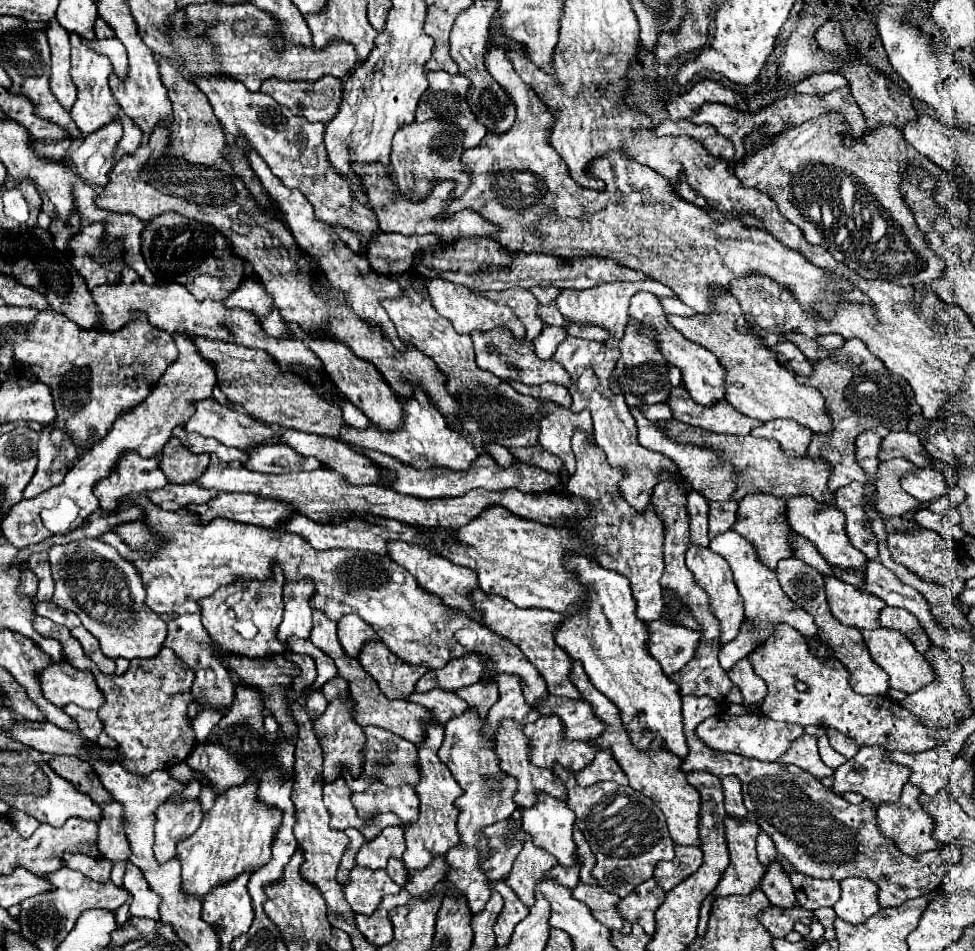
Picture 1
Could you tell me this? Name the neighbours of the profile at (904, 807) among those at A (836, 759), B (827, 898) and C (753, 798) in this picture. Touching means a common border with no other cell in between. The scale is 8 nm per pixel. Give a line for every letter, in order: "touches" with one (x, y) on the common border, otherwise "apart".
A: apart
B: apart
C: touches (894, 844)

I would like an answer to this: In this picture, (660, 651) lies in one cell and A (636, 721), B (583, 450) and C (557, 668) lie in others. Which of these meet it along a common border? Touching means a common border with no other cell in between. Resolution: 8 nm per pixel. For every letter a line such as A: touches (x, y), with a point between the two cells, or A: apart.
A: touches (651, 653)
B: touches (654, 620)
C: apart

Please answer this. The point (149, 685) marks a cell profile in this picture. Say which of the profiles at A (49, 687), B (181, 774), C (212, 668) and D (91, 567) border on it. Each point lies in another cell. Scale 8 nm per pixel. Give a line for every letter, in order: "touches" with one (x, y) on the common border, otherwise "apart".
A: touches (94, 680)
B: touches (175, 763)
C: touches (189, 667)
D: touches (148, 657)

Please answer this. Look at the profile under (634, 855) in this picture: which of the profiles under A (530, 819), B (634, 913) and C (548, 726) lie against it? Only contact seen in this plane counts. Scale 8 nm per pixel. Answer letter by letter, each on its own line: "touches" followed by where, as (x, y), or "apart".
A: touches (573, 812)
B: touches (636, 887)
C: touches (564, 766)

